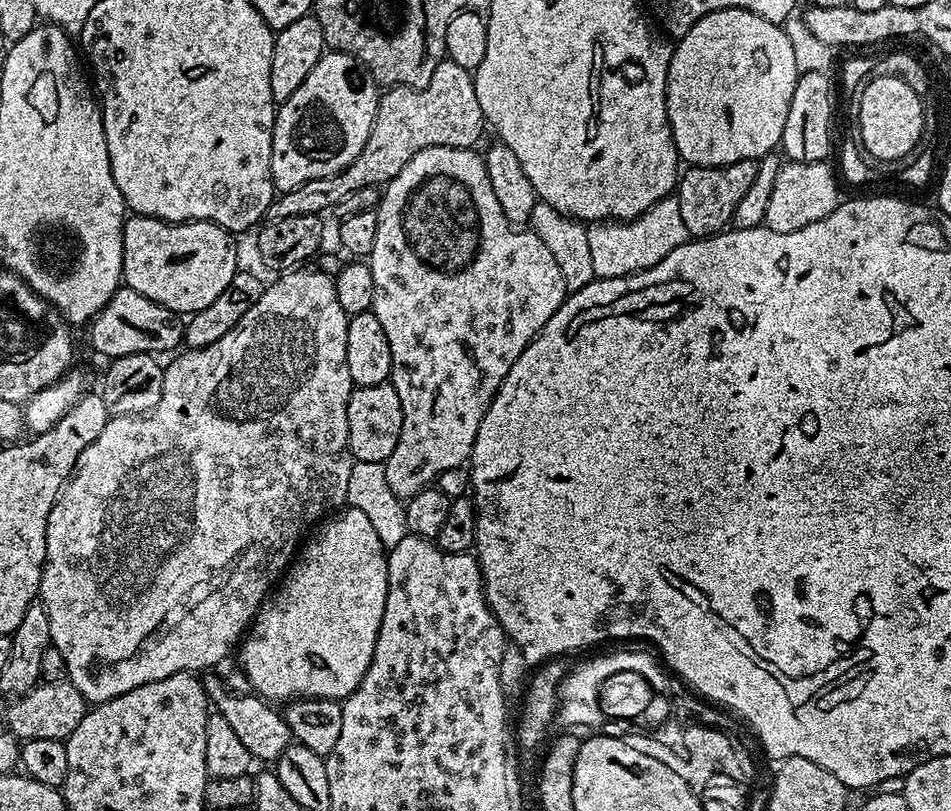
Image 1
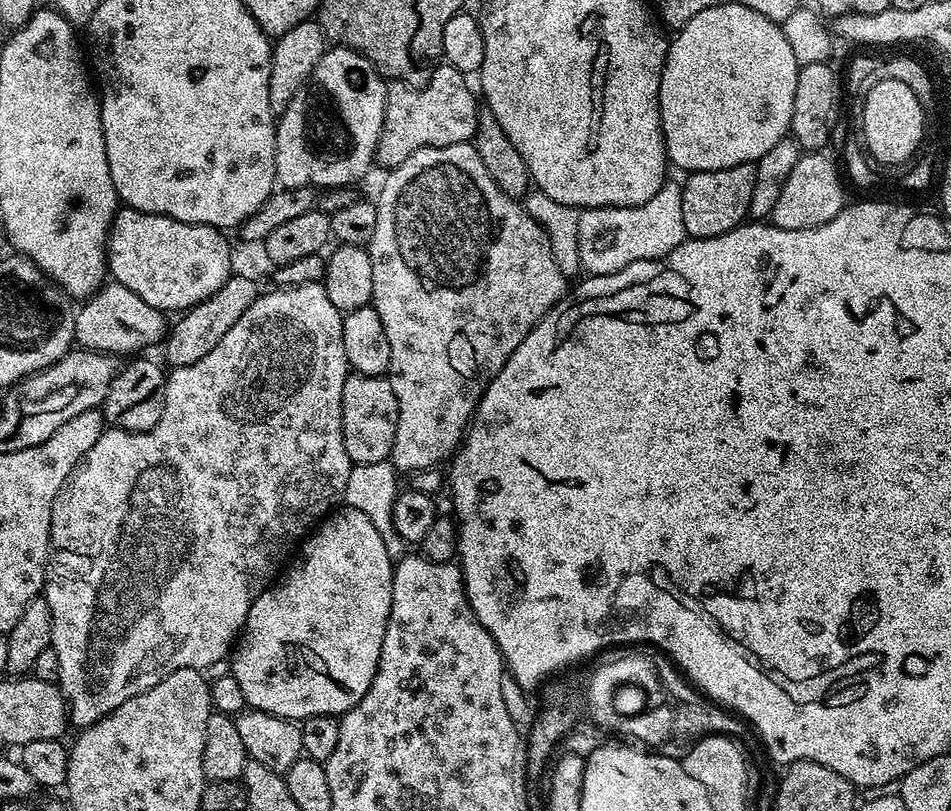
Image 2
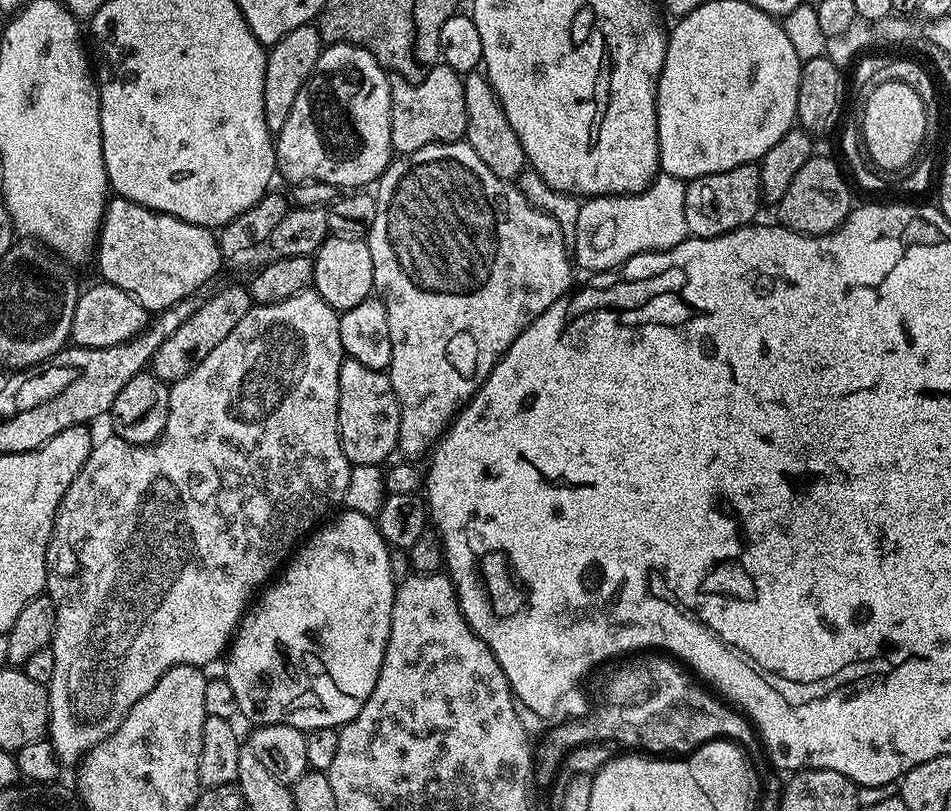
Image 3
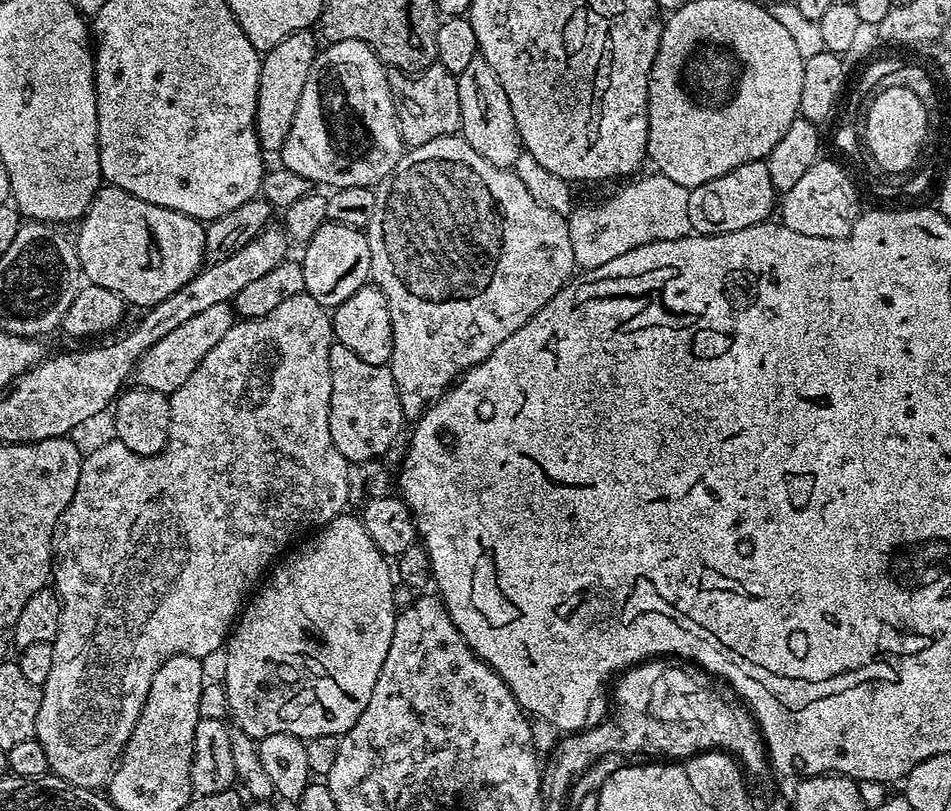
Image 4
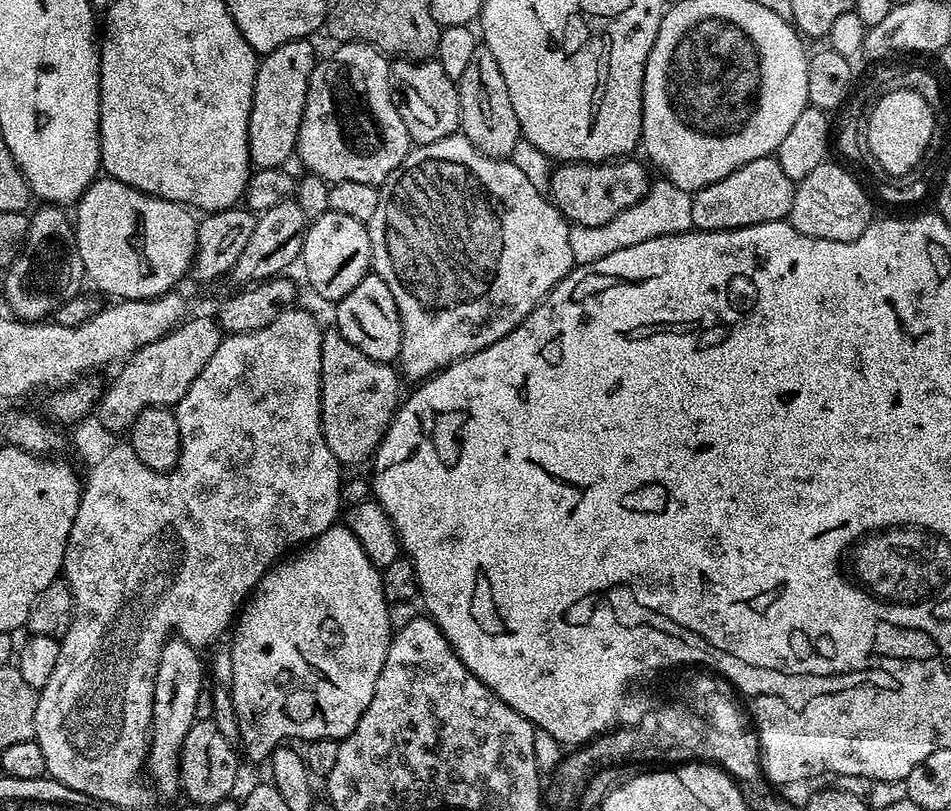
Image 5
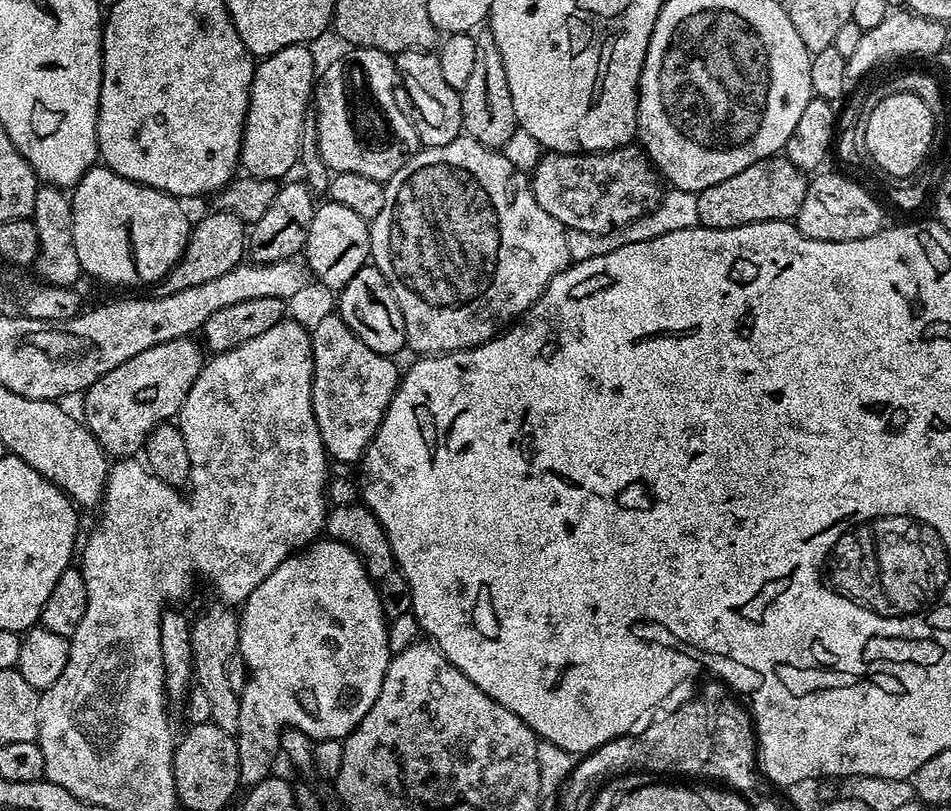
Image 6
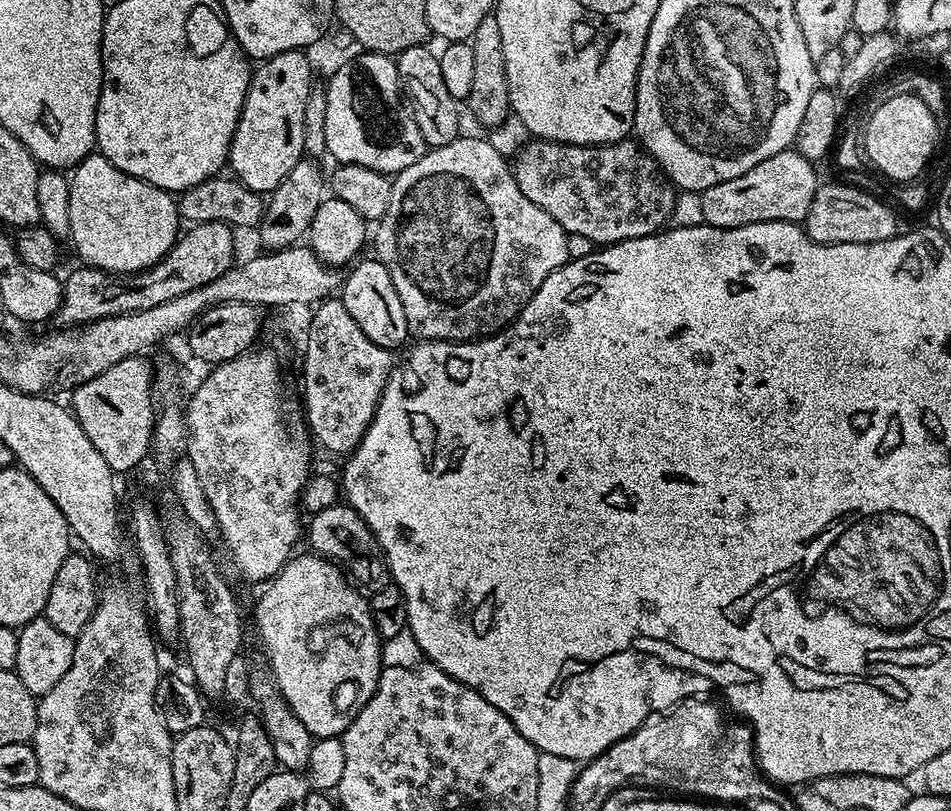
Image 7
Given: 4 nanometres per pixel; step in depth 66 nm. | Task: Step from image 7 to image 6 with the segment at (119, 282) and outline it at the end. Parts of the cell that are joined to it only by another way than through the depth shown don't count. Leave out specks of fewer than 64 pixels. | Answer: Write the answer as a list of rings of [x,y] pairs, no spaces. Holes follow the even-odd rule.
[[[209,211],[209,216],[204,216],[200,221],[191,225],[188,233],[188,244],[180,256],[179,262],[171,268],[164,279],[158,285],[159,295],[169,296],[178,290],[190,290],[190,286],[202,286],[202,282],[211,282],[213,278],[219,278],[226,274],[226,270],[236,267],[246,256],[246,225],[234,214],[229,212]]]

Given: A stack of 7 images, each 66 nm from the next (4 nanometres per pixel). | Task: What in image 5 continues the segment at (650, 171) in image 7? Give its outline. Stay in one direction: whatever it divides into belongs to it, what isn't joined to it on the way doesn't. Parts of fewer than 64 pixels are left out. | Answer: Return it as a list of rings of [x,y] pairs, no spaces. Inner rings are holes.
[[[617,158],[598,164],[564,162],[553,167],[550,181],[552,203],[564,215],[564,219],[572,224],[602,226],[602,222],[610,222],[610,218],[643,200],[650,187],[649,169],[632,159],[636,158]]]

